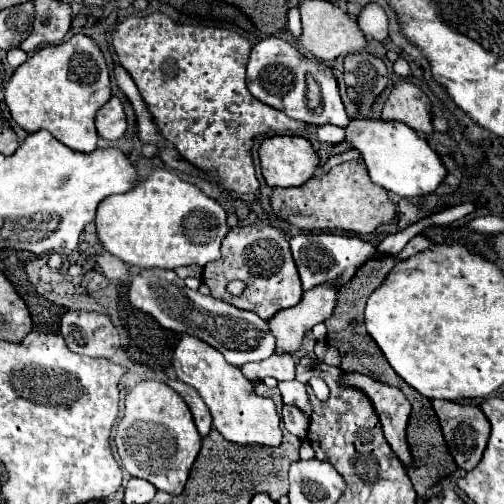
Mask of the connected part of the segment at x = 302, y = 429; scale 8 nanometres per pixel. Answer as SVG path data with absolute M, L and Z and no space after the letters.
M284 404L282 422L284 422L286 430L296 434L300 440L306 438L306 434L308 434L308 416L304 416L304 412L300 412L300 408L292 408L292 406Z

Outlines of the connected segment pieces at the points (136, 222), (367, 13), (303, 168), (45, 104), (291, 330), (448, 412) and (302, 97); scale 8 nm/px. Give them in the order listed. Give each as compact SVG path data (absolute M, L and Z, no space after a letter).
M166 168L152 172L126 194L104 198L94 224L104 250L138 268L206 266L220 258L220 242L228 232L224 208L178 172Z
M366 4L358 14L358 26L366 36L376 38L378 42L386 44L388 38L388 16L386 10L378 4Z
M272 136L260 146L262 176L272 188L292 188L308 182L318 168L318 154L302 136Z
M74 34L70 40L36 50L22 66L18 66L6 86L4 100L14 122L28 134L50 130L62 144L92 152L98 146L94 116L112 96L110 76L104 56L96 42L84 34Z
M316 286L304 292L302 300L288 310L272 316L268 328L276 338L276 354L292 354L300 348L304 334L318 322L330 318L336 306L338 290L334 286Z
M432 400L434 412L440 420L446 444L450 448L450 454L454 456L458 468L470 472L482 458L484 448L488 444L488 436L490 436L490 422L484 416L484 412L478 406L472 404L458 404L458 402L450 402L450 400Z
M268 36L260 40L250 54L248 62L248 90L254 98L262 100L264 104L282 110L294 120L302 120L312 126L324 126L324 124L336 124L336 126L348 126L348 116L342 104L342 98L338 94L338 82L332 74L332 70L318 62L312 56L302 54L292 42Z

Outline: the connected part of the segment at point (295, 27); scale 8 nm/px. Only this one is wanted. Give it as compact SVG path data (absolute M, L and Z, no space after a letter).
M293 6L288 11L288 21L287 21L288 29L292 36L298 38L302 33L302 26L300 20L300 14L297 7Z

